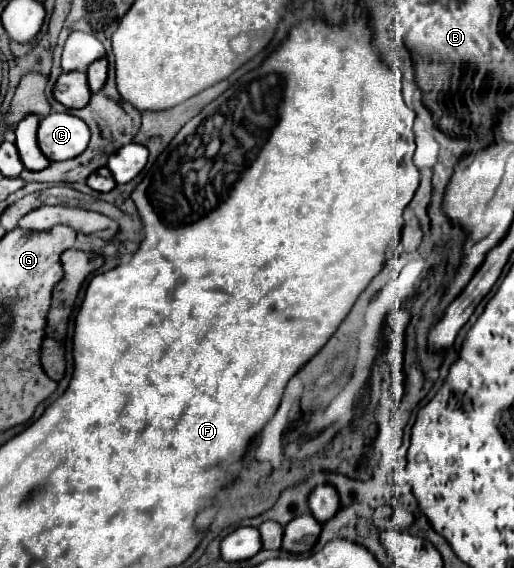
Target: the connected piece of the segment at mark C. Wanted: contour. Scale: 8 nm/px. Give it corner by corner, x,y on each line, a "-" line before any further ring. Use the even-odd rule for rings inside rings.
48,114
40,120
38,144
48,160
70,160
88,146
90,130
86,122
72,114
-
68,156
68,158
54,158

